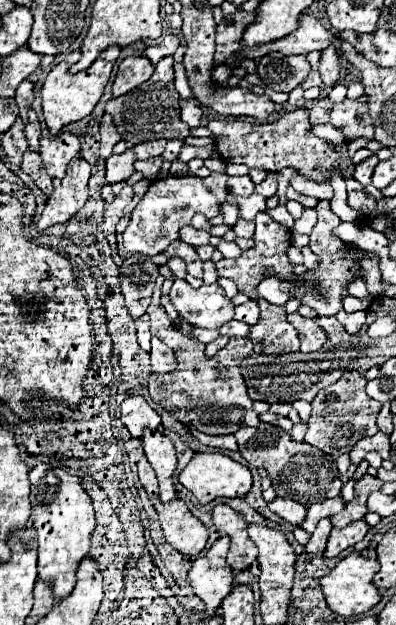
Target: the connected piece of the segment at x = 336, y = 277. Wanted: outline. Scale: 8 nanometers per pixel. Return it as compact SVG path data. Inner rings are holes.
M320 201L317 208L318 220L310 234L310 250L318 256L318 268L306 270L300 276L292 278L294 294L300 294L300 302L314 308L318 316L334 316L342 306L342 294L348 290L348 284L360 276L360 266L356 254L352 254L350 244L342 242L334 230L342 224L342 220L330 209L329 201Z

